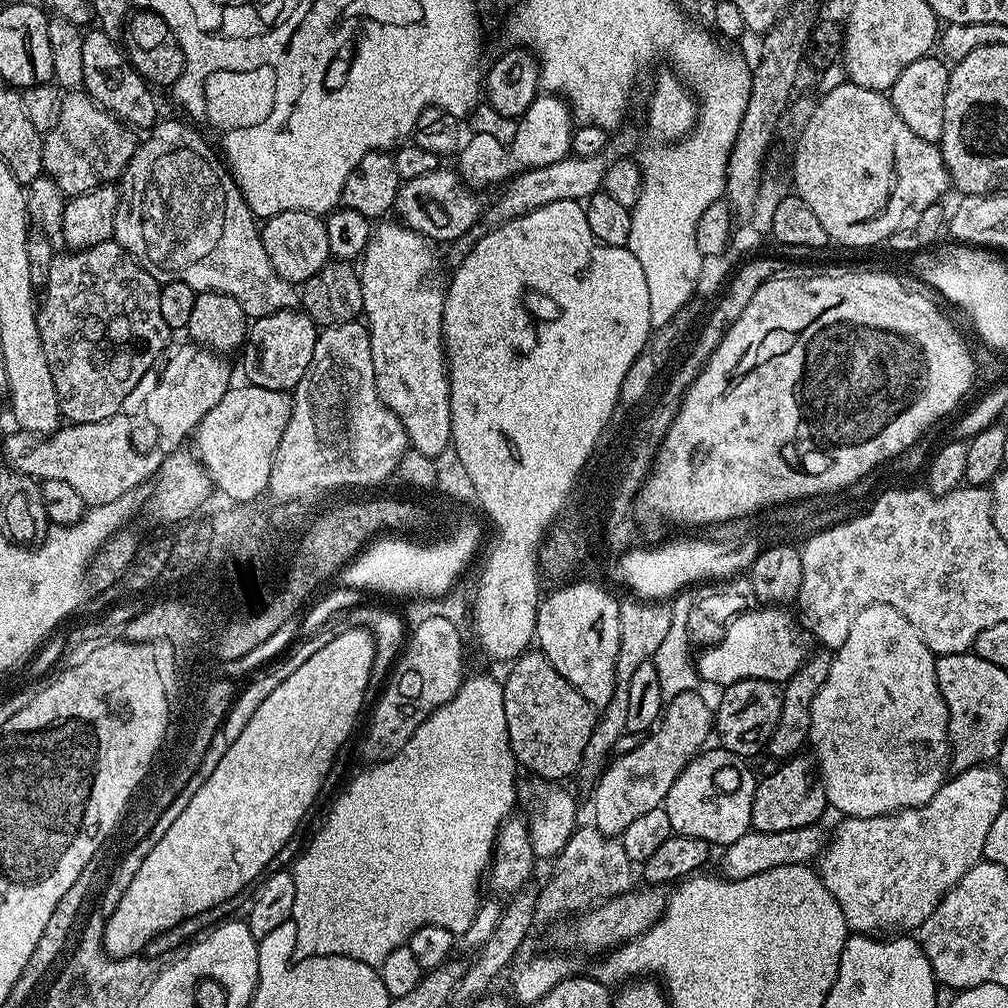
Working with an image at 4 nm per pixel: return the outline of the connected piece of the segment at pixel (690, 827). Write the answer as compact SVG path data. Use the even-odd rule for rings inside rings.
M719 746L705 747L690 760L682 774L674 778L674 786L670 786L670 794L666 794L662 805L670 818L673 833L677 836L702 838L710 846L727 846L738 842L738 838L742 838L742 834L746 834L752 828L752 807L758 783L758 776L752 773L748 764L751 763L745 757Z

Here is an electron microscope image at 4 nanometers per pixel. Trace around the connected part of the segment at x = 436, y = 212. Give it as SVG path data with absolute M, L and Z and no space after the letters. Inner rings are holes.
M447 166L436 168L430 174L422 174L422 178L410 178L403 181L400 193L396 195L394 209L399 223L404 227L422 234L427 240L454 242L466 235L481 219L482 203L475 191L460 179L459 171L452 172Z

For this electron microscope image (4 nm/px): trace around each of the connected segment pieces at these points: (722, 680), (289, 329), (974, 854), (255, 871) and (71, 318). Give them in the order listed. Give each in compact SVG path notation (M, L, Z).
M753 606L746 612L740 613L731 620L724 630L724 636L715 644L705 647L700 657L695 657L694 667L701 681L709 680L712 684L727 686L745 680L746 678L762 678L772 680L774 683L783 685L788 679L804 665L806 651L804 652L804 636L801 625L797 617L791 616L788 612L783 612L780 606Z
M303 310L255 317L242 345L247 383L262 386L266 390L291 393L298 386L302 374L306 374L310 358L314 358L314 342L317 335L318 325Z
M981 766L979 768L968 768L965 772L956 772L951 778L945 779L944 785L938 790L938 794L934 794L934 798L930 798L930 802L926 802L920 808L904 808L901 812L890 813L889 816L875 816L874 818L849 816L841 819L839 821L841 824L837 826L836 833L833 836L831 833L830 839L825 843L824 851L818 857L818 865L820 864L818 875L824 881L826 890L830 890L830 894L834 894L838 906L842 906L842 914L846 918L849 929L856 934L896 934L901 930L919 929L920 924L926 922L926 918L930 918L930 914L934 914L938 902L942 902L944 895L973 866L984 860L986 833L989 832L990 826L994 823L994 818L998 818L998 814L1006 806L1004 788L1006 788L1006 781L1002 778L999 767Z
M365 627L346 630L345 633L338 634L332 642L322 646L322 650L311 655L302 666L298 667L294 674L290 675L290 678L282 682L282 686L277 686L266 697L266 702L262 702L258 706L258 710L247 713L249 722L239 729L230 750L226 750L226 754L222 754L222 762L218 762L218 766L214 766L214 774L210 774L210 778L206 778L206 782L202 782L202 786L198 786L198 794L194 794L194 798L190 802L186 802L186 810L182 814L178 814L178 818L175 819L170 830L159 839L158 846L154 846L150 854L146 854L142 866L139 867L134 878L130 880L126 890L122 892L121 901L118 902L118 906L115 906L114 912L110 914L105 923L104 950L110 957L121 958L143 953L148 944L156 937L179 926L189 917L199 917L200 912L208 912L211 908L216 908L219 904L234 899L247 884L253 883L252 885L255 885L265 875L266 869L264 867L291 842L292 835L295 832L301 831L302 818L307 812L312 811L317 803L316 795L319 794L320 787L323 786L324 779L327 778L328 771L331 770L332 763L336 760L336 751L347 742L348 735L351 734L352 727L355 726L356 719L360 716L360 707L364 704L364 695L368 692L368 683L374 680L372 664L375 661L376 641L372 639L372 633Z
M115 239L102 242L98 246L90 246L79 250L68 250L52 259L48 280L42 285L42 292L38 300L36 321L38 334L42 338L42 350L46 354L46 362L50 366L50 378L54 378L54 390L58 394L60 415L69 424L85 424L86 422L102 422L110 418L126 402L126 398L137 391L135 389L144 380L144 375L152 368L156 359L159 361L165 355L164 347L168 344L170 330L162 319L162 309L158 302L160 297L160 281L146 271Z

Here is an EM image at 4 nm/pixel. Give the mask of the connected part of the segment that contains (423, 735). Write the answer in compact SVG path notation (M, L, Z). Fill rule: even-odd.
M469 675L465 679L464 683L460 685L459 690L454 694L454 698L450 698L450 702L441 704L439 708L436 708L429 714L422 726L418 726L418 730L414 730L414 734L406 742L406 746L398 753L391 756L389 760L381 760L373 763L372 768L368 768L365 772L360 772L348 785L344 788L344 793L337 798L332 804L332 809L327 809L324 825L322 830L318 830L318 834L311 837L307 842L308 849L301 854L296 860L296 865L290 868L292 877L294 878L294 910L292 911L292 921L296 923L296 951L295 955L300 958L307 958L309 956L349 956L355 960L361 960L363 964L370 964L373 966L379 966L386 958L390 958L390 954L394 950L405 947L408 940L415 934L422 926L442 926L446 930L455 932L457 934L463 934L468 932L472 928L472 923L476 920L476 911L480 908L480 884L482 888L482 881L485 879L486 873L492 862L492 853L496 847L496 833L504 824L504 821L509 816L513 815L515 804L518 804L518 784L516 788L516 772L518 773L518 765L516 762L516 755L512 752L510 746L510 738L508 737L508 727L506 726L506 706L504 705L504 685L499 679L495 680L492 676L472 676Z

